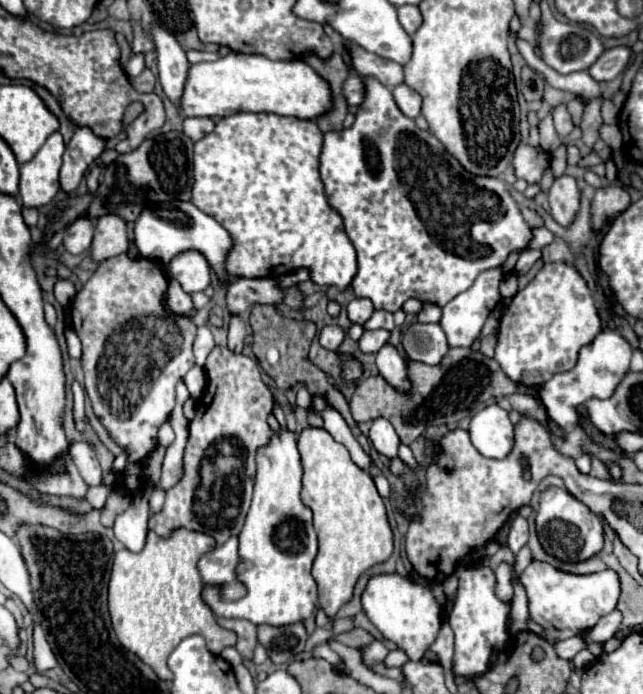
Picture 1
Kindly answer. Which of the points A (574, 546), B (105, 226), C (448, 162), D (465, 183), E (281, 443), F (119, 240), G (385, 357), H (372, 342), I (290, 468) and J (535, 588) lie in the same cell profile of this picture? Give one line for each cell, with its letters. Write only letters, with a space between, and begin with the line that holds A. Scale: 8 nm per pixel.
A
B F
C D
E I
G
H
J

